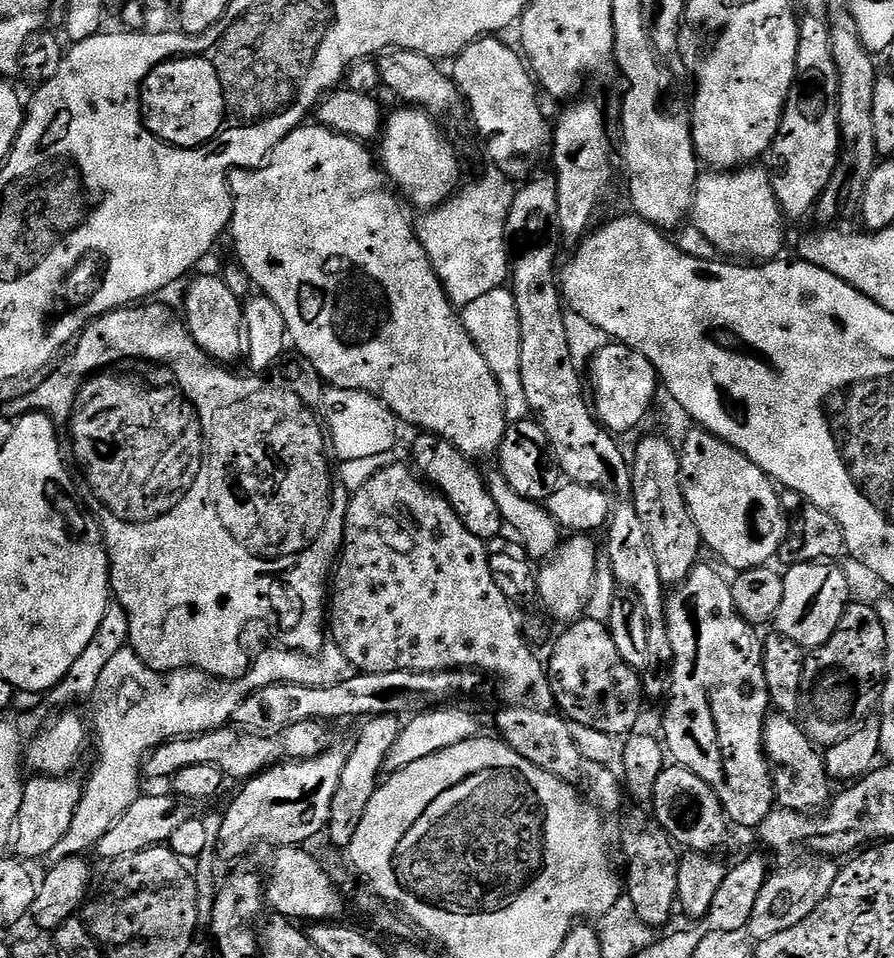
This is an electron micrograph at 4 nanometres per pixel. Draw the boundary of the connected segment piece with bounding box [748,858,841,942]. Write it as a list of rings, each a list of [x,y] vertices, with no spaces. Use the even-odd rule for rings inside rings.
[[[804,858],[801,864],[793,868],[784,868],[781,872],[773,871],[765,882],[763,890],[756,900],[748,927],[749,935],[755,941],[765,940],[796,926],[808,917],[830,894],[830,886],[838,878],[841,865],[832,858]]]

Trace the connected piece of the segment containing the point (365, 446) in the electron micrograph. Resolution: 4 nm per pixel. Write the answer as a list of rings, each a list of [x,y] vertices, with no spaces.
[[[329,387],[320,399],[320,411],[326,425],[330,448],[340,460],[376,460],[396,444],[398,421],[391,408],[378,396],[358,390]]]

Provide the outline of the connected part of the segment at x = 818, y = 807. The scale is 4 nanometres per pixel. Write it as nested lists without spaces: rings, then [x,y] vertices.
[[[772,714],[764,723],[764,753],[768,755],[772,770],[776,802],[779,807],[791,808],[794,812],[816,814],[827,809],[834,796],[834,784],[817,745],[813,744],[803,727],[792,720],[795,719],[788,714]]]

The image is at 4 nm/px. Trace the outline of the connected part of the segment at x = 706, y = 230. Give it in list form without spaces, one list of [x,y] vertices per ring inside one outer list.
[[[760,166],[701,173],[692,196],[690,220],[719,253],[768,262],[781,255],[786,217],[774,194],[771,173],[766,168],[756,167]]]

